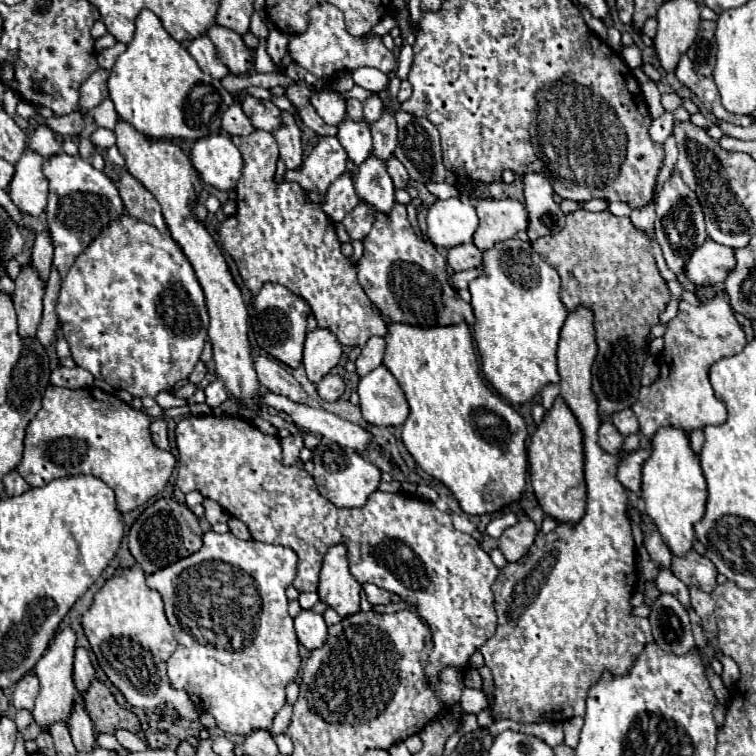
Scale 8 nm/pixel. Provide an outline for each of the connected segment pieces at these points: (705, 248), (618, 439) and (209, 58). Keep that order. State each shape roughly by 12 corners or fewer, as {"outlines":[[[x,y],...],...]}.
{"outlines":[[[707,239],[687,259],[685,275],[699,287],[723,283],[733,249]],[[611,419],[599,427],[599,445],[607,453],[619,453],[625,437]],[[207,35],[187,43],[205,73],[223,79],[229,69]]]}

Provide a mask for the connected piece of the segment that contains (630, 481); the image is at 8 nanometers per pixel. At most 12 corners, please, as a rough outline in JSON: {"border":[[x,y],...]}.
{"border":[[647,449],[627,453],[617,467],[617,481],[641,493],[641,467]]}

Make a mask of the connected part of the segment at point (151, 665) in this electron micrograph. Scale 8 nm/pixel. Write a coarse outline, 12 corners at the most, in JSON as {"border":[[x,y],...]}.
{"border":[[117,567],[81,625],[133,707],[171,703],[177,641],[143,569]]}

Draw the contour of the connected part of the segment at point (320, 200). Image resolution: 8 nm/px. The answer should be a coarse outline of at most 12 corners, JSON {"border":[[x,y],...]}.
{"border":[[349,175],[337,177],[325,193],[305,191],[305,199],[341,221],[359,197]]}

